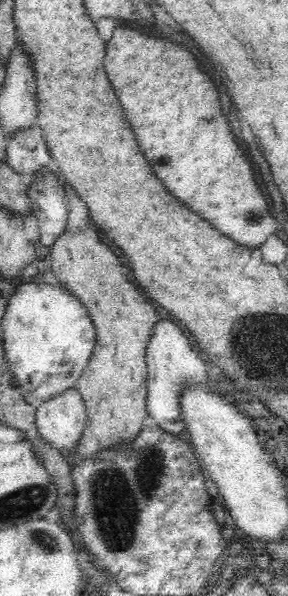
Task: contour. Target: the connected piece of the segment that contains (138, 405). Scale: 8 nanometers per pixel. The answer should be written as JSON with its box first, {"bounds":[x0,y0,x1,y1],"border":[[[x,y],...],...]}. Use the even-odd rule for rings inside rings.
{"bounds":[46,225,158,458],"border":[[[66,225],[46,250],[52,259],[50,275],[82,300],[96,328],[96,345],[90,361],[75,383],[82,394],[88,421],[72,458],[86,458],[103,447],[133,438],[143,428],[142,421],[148,415],[145,345],[158,316],[148,297],[134,285],[122,261],[102,243],[100,233],[92,225],[77,232]]]}

